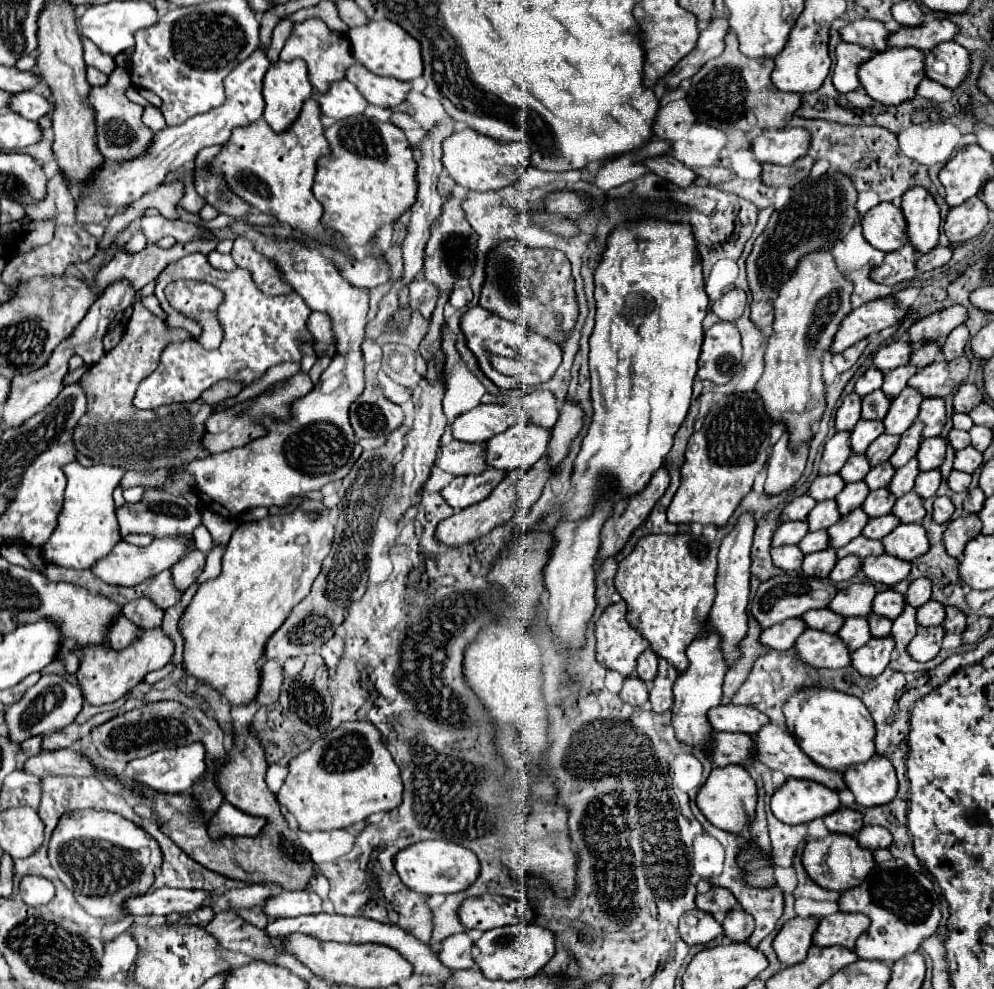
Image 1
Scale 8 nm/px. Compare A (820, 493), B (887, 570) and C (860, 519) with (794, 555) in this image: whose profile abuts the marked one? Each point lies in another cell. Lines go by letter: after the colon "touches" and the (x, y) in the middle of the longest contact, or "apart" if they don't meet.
A: apart
B: apart
C: apart

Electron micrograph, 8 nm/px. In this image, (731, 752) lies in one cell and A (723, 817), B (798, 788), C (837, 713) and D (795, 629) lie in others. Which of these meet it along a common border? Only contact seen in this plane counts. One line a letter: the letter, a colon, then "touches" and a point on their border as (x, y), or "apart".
A: touches (728, 764)
B: apart
C: apart
D: apart

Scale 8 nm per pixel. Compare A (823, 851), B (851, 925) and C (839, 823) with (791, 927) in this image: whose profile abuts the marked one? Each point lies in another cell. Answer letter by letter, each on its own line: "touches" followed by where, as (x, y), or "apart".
A: apart
B: touches (814, 931)
C: apart

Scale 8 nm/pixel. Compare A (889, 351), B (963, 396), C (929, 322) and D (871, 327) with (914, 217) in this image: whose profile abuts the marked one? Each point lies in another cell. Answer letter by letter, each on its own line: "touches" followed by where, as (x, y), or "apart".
A: apart
B: apart
C: apart
D: apart

